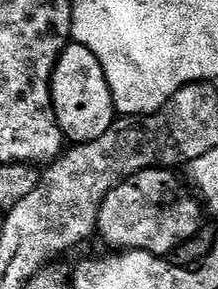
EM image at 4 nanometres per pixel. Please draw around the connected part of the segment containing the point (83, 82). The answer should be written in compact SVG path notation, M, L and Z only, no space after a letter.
M71 42L62 49L54 66L50 88L54 119L68 141L95 140L112 131L111 123L117 120L113 94L101 62L85 46Z

